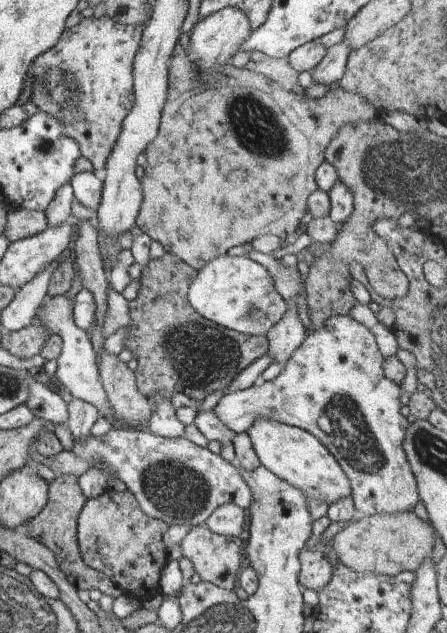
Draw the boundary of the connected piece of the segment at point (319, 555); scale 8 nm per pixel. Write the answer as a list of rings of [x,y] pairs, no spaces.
[[[321,547],[308,550],[304,548],[299,554],[300,572],[298,578],[302,589],[310,588],[318,592],[332,578],[332,564],[324,556]]]

